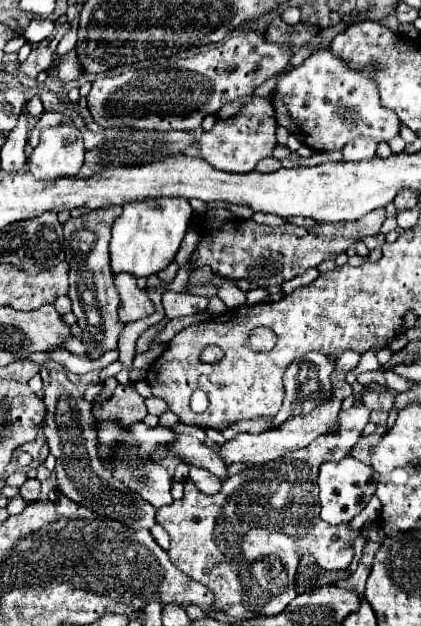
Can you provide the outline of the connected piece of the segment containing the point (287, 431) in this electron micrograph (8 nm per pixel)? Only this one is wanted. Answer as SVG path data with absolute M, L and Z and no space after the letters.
M333 382L333 400L317 406L311 414L307 416L297 416L297 418L291 418L287 420L281 428L277 430L267 430L267 432L261 432L261 434L237 434L233 440L225 442L221 448L219 448L219 454L221 458L225 460L225 464L235 464L235 462L243 462L243 464L263 464L263 462L269 462L269 460L275 460L275 458L281 458L285 456L287 452L291 450L299 450L299 448L305 448L307 444L311 444L317 436L325 434L329 430L329 426L337 424L337 414L341 410L341 402L345 396L351 396L353 394L353 388L347 384L347 382Z

